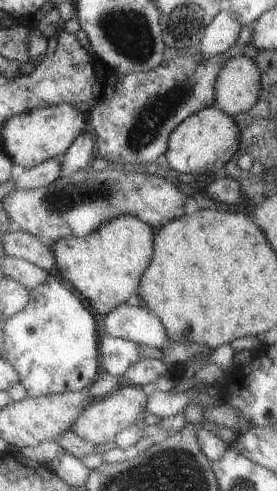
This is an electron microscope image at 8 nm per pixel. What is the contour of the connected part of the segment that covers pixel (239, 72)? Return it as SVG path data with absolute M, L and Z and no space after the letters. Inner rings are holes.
M233 51L214 79L213 104L223 113L236 116L256 103L260 72L252 57Z

